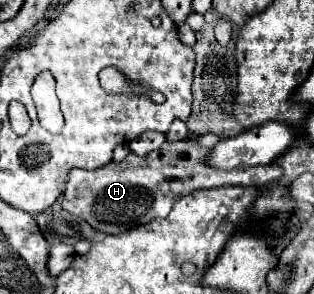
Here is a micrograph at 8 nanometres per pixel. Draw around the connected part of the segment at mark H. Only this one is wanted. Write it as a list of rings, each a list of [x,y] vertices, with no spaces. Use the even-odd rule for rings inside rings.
[[[187,137],[177,143],[165,141],[159,151],[151,151],[145,157],[139,157],[137,153],[129,151],[129,155],[123,161],[109,161],[107,165],[95,171],[71,169],[63,193],[63,209],[83,217],[101,233],[113,233],[113,229],[119,227],[125,233],[137,225],[151,223],[157,217],[167,217],[173,203],[195,189],[223,185],[267,187],[269,183],[279,181],[283,175],[283,169],[277,163],[221,171],[209,165],[209,157],[211,149],[203,147],[195,137]]]

